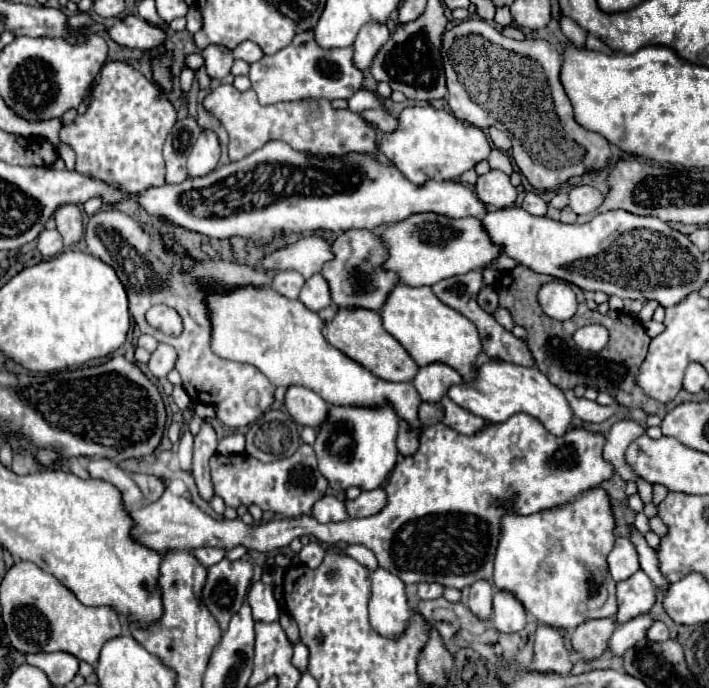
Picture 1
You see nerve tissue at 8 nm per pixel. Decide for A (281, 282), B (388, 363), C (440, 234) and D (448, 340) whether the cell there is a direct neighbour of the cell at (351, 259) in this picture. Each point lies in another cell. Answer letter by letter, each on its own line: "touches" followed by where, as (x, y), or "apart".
A: apart
B: touches (361, 308)
C: touches (386, 258)
D: touches (386, 296)

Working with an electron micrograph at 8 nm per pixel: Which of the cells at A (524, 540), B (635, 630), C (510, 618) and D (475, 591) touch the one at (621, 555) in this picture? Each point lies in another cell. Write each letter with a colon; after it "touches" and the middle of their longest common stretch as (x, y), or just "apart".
A: touches (607, 563)
B: apart
C: apart
D: apart

